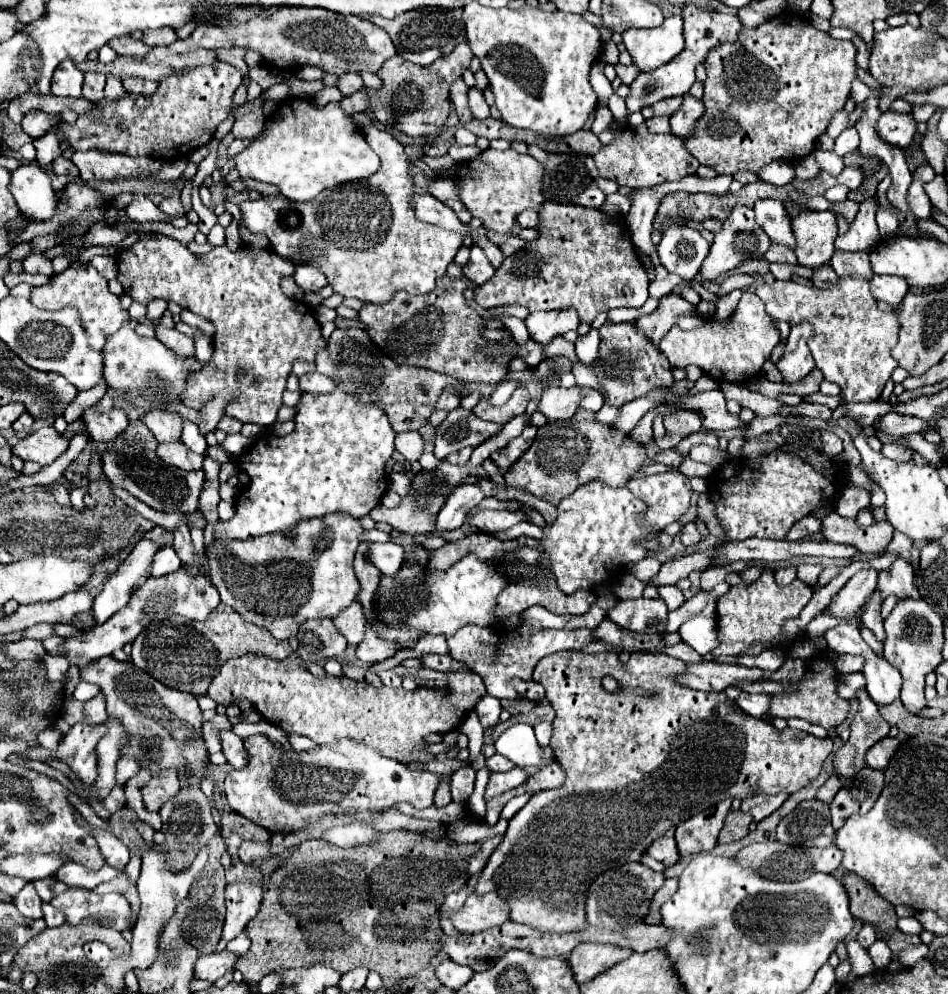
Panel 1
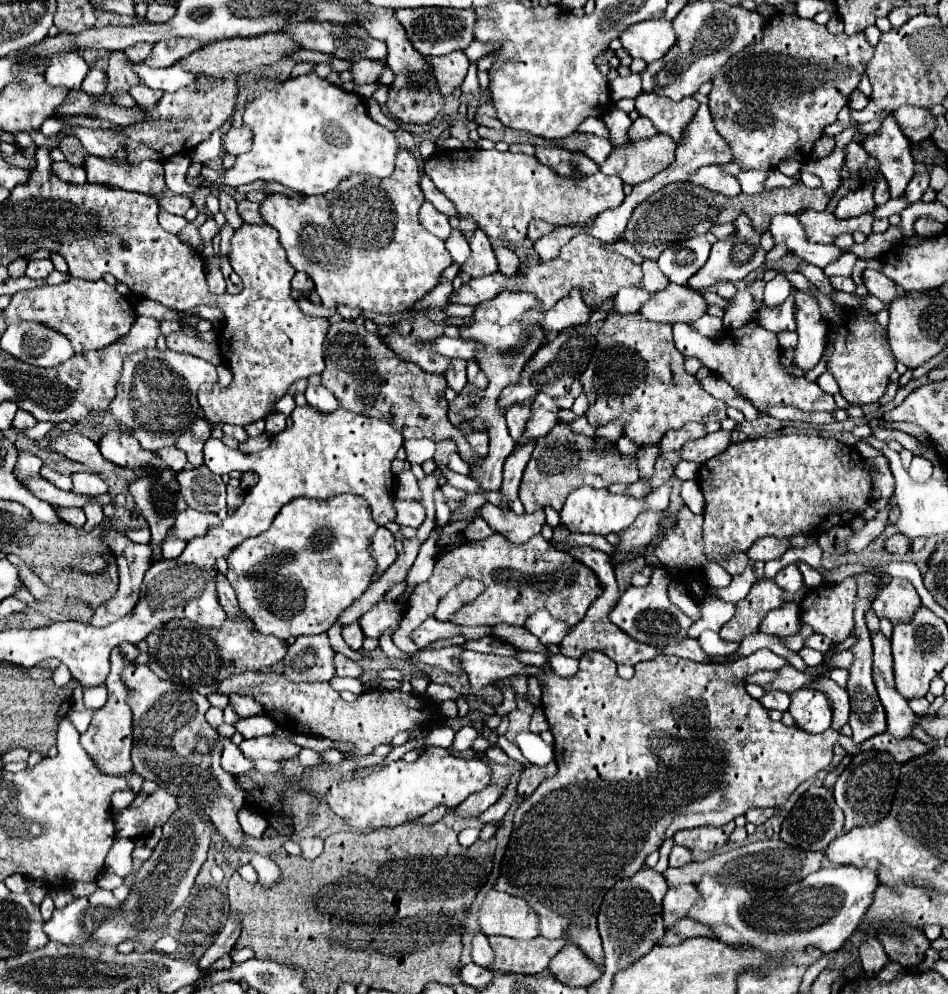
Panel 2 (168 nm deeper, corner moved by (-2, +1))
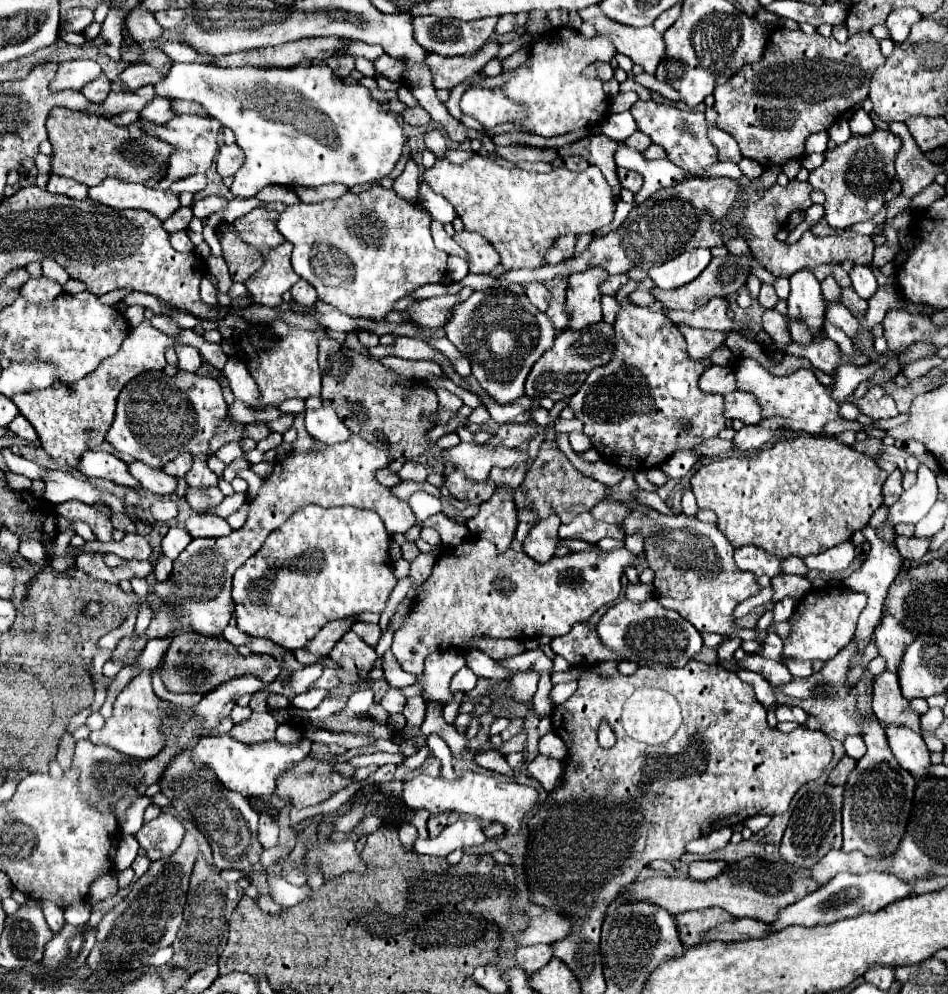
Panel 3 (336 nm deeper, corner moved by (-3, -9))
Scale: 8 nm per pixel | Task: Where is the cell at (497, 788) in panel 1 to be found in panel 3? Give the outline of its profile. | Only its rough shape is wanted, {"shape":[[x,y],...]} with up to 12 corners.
{"shape":[[460,818],[416,852],[446,858],[480,846],[486,836],[474,818]]}

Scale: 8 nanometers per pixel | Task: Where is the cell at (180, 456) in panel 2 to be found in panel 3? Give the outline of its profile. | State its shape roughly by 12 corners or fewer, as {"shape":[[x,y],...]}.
{"shape":[[184,452],[162,470],[182,478],[192,468],[192,454]]}

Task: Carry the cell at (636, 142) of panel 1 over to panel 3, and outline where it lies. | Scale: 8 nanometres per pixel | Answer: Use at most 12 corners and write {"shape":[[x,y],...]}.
{"shape":[[618,168],[622,188],[638,192],[642,176],[634,170]]}

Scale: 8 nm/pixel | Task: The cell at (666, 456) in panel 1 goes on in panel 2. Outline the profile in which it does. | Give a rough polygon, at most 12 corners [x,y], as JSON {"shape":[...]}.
{"shape":[[719,430],[681,448],[681,458],[705,464],[731,444]]}

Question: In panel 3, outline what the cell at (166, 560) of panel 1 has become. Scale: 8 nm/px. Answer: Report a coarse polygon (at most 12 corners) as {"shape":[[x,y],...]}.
{"shape":[[172,526],[162,538],[164,556],[174,560],[190,544],[184,528]]}

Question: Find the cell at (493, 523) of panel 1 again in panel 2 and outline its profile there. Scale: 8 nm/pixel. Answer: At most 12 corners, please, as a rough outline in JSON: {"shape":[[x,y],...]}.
{"shape":[[489,502],[481,518],[513,544],[539,534],[543,510],[515,514]]}

